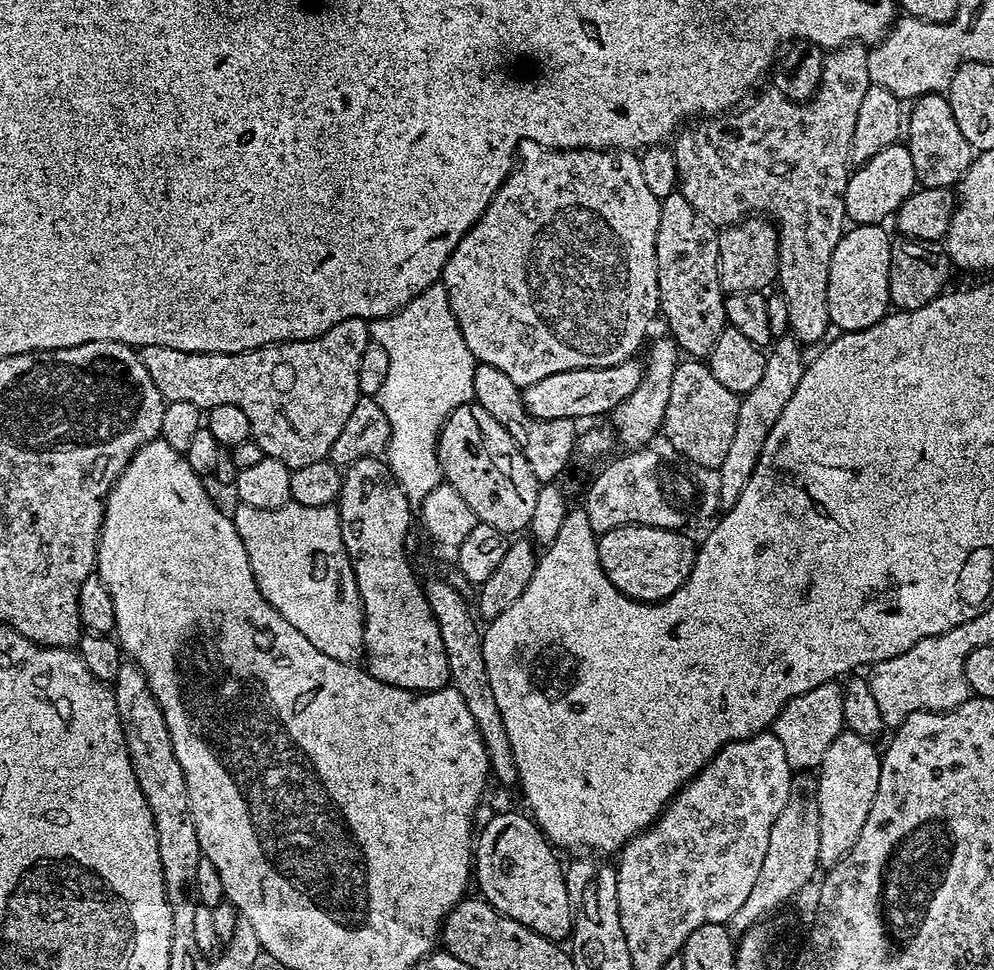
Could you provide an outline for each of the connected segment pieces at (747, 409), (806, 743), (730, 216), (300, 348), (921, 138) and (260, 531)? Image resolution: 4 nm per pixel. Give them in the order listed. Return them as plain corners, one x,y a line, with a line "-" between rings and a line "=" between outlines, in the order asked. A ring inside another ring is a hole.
769,355
761,381
742,396
738,422
734,426
734,439
730,442
730,451
718,470
720,481
717,482
715,491
718,493
718,504
721,509
732,508
734,502
738,502
738,494
742,494
746,482
750,482
750,474
754,474
754,466
758,466
762,446
766,446
766,438
770,438
770,430
774,422
778,422
782,410
786,410
786,402
790,402
798,386
801,371
802,364
798,361
791,360
788,356
=
833,683
823,684
806,694
798,694
798,698
788,701
781,708
770,730
782,742
782,750
786,750
786,762
794,770
800,768
819,769
822,754
826,754
826,746
834,742
836,735
845,731
844,716
841,713
839,689
=
856,46
833,51
823,61
820,81
825,84
824,92
821,92
819,100
811,107
788,108
784,104
774,104
768,108
762,102
735,124
704,129
693,138
684,136
674,145
675,157
680,159
676,165
679,195
684,196
690,206
694,206
694,210
706,223
717,230
723,230
731,224
739,224
743,216
749,214
764,215
775,223
780,237
776,267
780,284
778,292
786,298
791,335
796,335
804,344
816,345
830,331
827,280
831,256
838,246
839,237
846,231
844,191
847,190
850,175
854,126
858,122
858,110
862,110
862,98
866,98
866,90
870,87
868,52
=
354,318
338,322
338,326
326,330
312,340
289,340
246,352
197,353
178,351
166,346
146,346
139,349
138,354
144,368
150,374
151,381
165,401
190,402
201,410
211,410
218,405
232,405
240,410
244,420
252,416
256,408
276,408
276,404
264,404
260,396
276,388
272,380
276,380
276,376
280,376
280,368
288,364
288,360
284,360
284,352
288,352
288,356
300,356
300,400
288,400
288,408
284,408
284,416
280,416
280,424
284,424
284,428
272,428
272,432
280,432
280,436
268,436
268,440
260,436
259,442
255,444
264,456
273,456
291,470
310,466
327,457
330,446
334,444
334,438
338,438
342,426
346,426
346,418
350,418
350,410
354,410
354,406
360,401
358,362
362,362
362,354
367,350
369,343
369,321
=
932,93
917,97
911,109
906,145
914,162
916,179
925,188
951,189
960,183
964,171
972,164
974,150
958,129
953,111
943,95
=
291,502
274,510
254,510
254,506
241,503
237,503
235,507
236,512
231,513
231,518
236,523
239,540
246,546
246,554
256,554
250,566
254,570
258,590
264,595
266,602
325,658
336,660
341,666
355,665
359,661
356,659
364,656
364,611
352,563
342,542
339,507
330,504
306,507

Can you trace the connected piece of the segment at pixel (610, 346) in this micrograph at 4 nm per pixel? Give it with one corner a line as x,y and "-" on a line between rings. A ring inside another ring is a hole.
523,140
518,149
518,167
505,178
504,184
494,194
490,206
486,206
486,210
480,215
479,222
460,239
442,273
442,283
448,295
450,310
476,361
494,366
494,370
502,370
502,374
506,374
510,382
523,386
566,370
615,368
624,360
635,357
645,343
644,336
649,335
648,327
654,318
653,313
644,312
648,308
644,299
648,296
648,288
650,292
656,286
656,235
659,217
660,200
656,199
646,186
639,155
626,150
561,150
547,148
533,140
-
560,296
569,300
568,312
560,312

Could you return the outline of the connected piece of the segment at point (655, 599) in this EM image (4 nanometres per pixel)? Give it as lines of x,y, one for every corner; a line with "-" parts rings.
627,524
603,533
596,546
596,559
604,579
612,583
629,601
658,604
668,600
686,582
696,561
697,545
680,530

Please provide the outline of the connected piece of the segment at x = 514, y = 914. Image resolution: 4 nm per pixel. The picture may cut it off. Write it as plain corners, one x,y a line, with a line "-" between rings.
500,812
497,816
492,816
485,822
484,829
482,829
481,832
479,829
478,835
474,840
474,880
475,883
476,880
480,883
479,895
487,900
501,916
511,921
513,925
526,927
534,934
538,934
542,938
546,938
553,942
561,942
560,940
567,941
572,935
572,898
570,889
568,889
564,881
565,869
562,867
562,864
560,868
559,862
556,861
555,854
557,855
557,853
554,851
553,845
549,844
548,839
544,837
540,827
536,825
536,821
529,818
527,815
524,816
518,812

